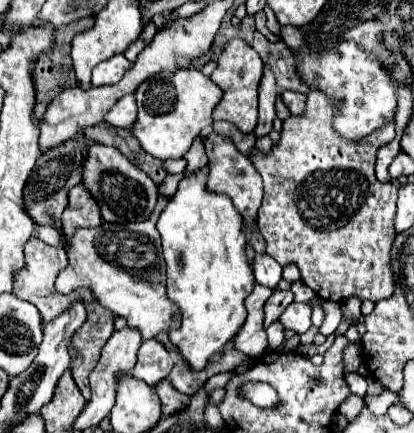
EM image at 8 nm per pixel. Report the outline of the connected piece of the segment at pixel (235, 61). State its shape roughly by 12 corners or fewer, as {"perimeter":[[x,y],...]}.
{"perimeter":[[245,40],[225,44],[211,80],[213,120],[257,126],[265,64]]}

